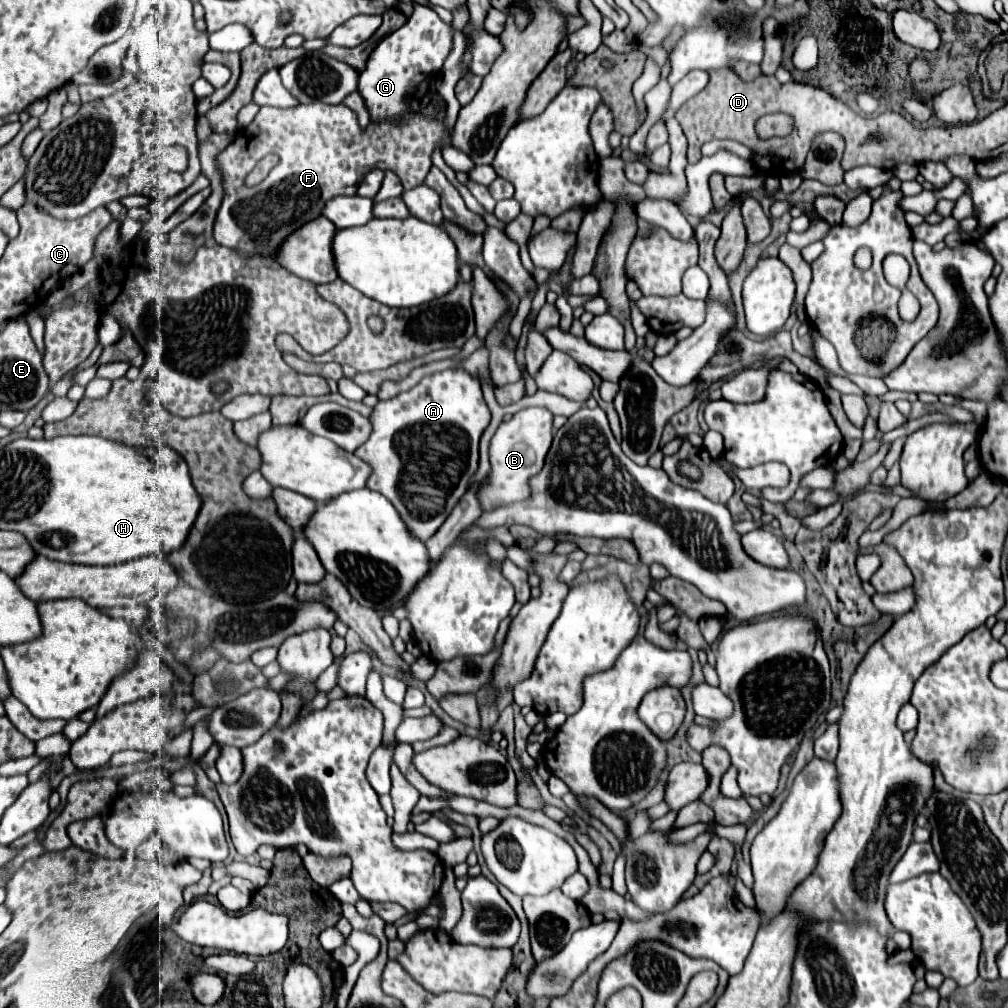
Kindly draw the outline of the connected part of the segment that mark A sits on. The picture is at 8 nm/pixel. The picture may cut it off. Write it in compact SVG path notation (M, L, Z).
M444 370L422 378L412 390L392 400L380 400L372 416L372 434L354 454L372 468L366 488L384 494L398 510L416 540L426 542L450 516L456 502L464 496L470 476L478 468L478 440L490 424L490 410L484 402L480 382L462 370Z

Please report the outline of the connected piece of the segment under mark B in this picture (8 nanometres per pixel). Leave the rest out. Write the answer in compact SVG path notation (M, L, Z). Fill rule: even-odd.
M524 408L512 416L512 420L502 422L496 430L496 434L490 440L490 472L484 478L484 484L478 488L478 500L482 502L482 512L488 512L492 508L514 504L520 500L526 500L526 496L532 492L528 486L528 480L540 472L544 466L546 454L550 450L554 432L552 432L552 414L546 408Z

